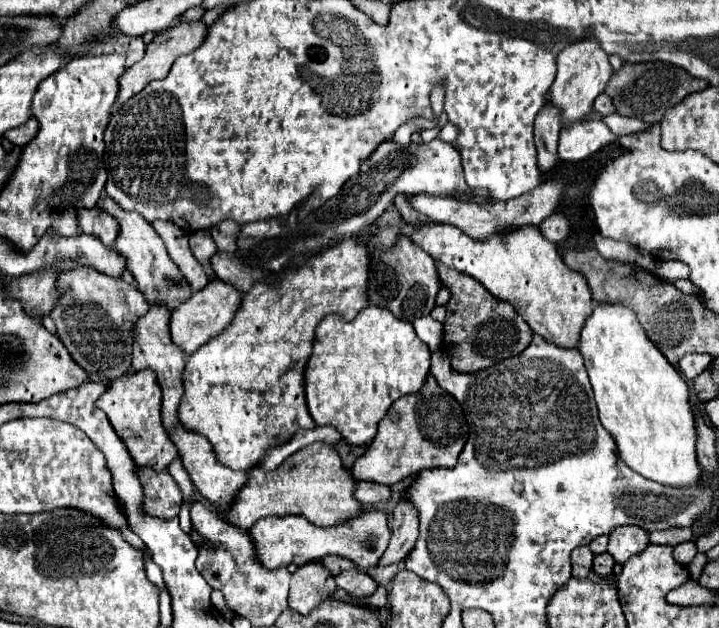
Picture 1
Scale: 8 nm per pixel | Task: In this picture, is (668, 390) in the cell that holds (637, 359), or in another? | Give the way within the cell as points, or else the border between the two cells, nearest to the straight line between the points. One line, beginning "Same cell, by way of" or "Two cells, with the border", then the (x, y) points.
Same cell, by way of (656, 374)

